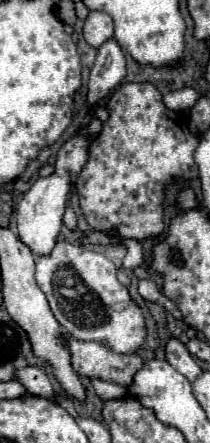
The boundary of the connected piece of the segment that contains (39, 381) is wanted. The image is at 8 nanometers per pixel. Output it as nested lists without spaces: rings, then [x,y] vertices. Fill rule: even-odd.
[[[28,366],[24,370],[16,370],[16,380],[28,388],[28,394],[36,394],[36,396],[44,396],[44,398],[52,398],[52,394],[54,394],[50,378],[42,368]]]

